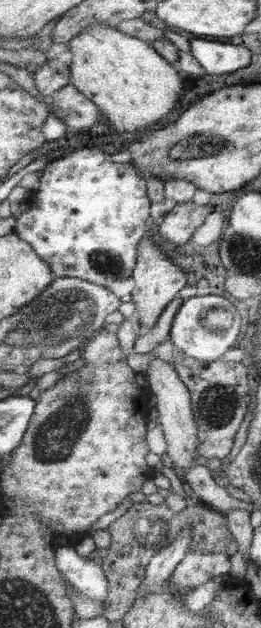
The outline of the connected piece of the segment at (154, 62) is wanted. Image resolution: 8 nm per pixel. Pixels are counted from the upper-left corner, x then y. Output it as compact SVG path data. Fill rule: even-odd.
M95 21L95 23L85 28L79 36L71 39L71 41L68 42L68 49L73 54L72 61L70 62L73 86L76 86L81 92L84 92L85 96L89 97L89 100L93 100L93 102L97 103L97 106L100 108L101 112L103 112L104 116L111 122L111 124L117 126L121 132L135 132L135 130L139 130L139 128L145 128L145 132L149 132L147 128L149 128L151 124L156 128L165 125L164 121L167 120L167 114L175 110L181 90L183 90L183 87L184 89L187 87L185 86L186 83L183 83L183 78L181 78L181 74L179 74L179 69L175 68L175 64L167 61L161 56L161 54L153 48L151 43L137 38L135 35L125 34L124 32L119 31L117 27L105 25L105 23L101 23L101 21Z

